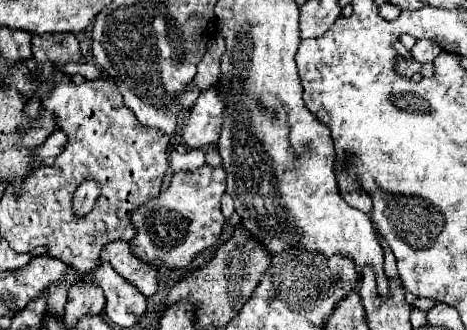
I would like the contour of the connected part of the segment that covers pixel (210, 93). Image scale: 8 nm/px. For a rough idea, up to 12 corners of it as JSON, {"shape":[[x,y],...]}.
{"shape":[[217,87],[199,95],[181,139],[191,149],[215,147],[223,101]]}

